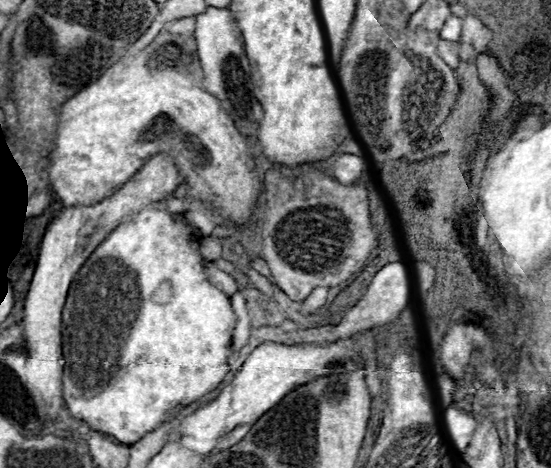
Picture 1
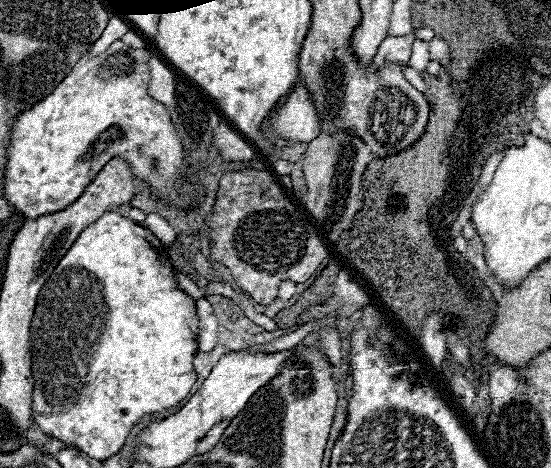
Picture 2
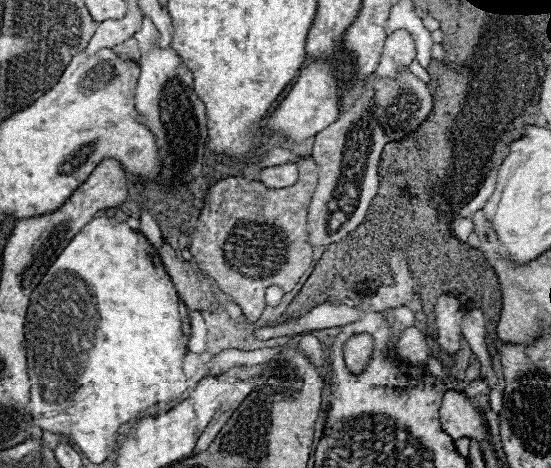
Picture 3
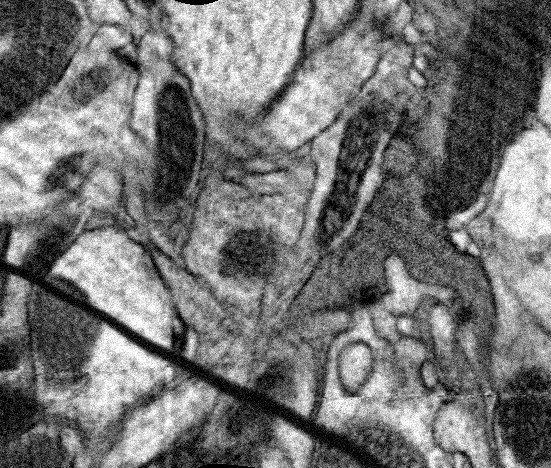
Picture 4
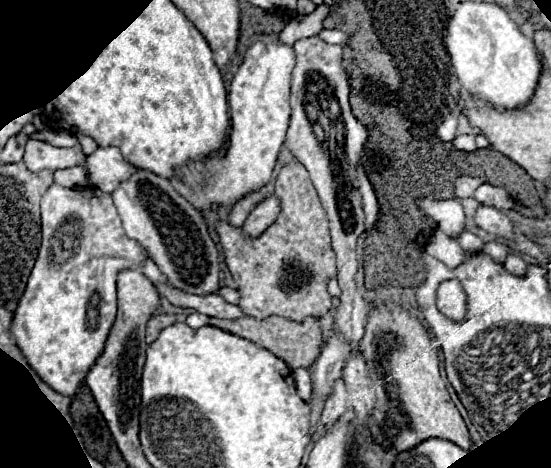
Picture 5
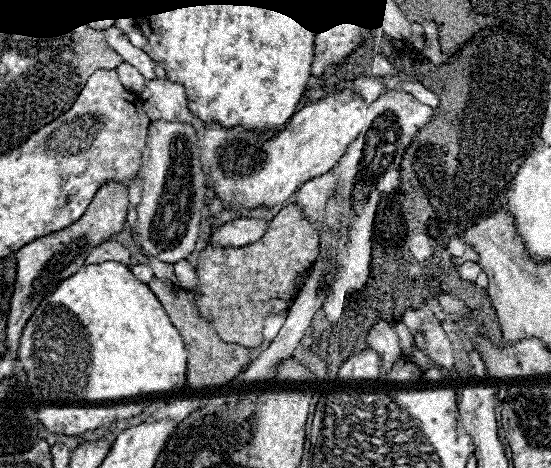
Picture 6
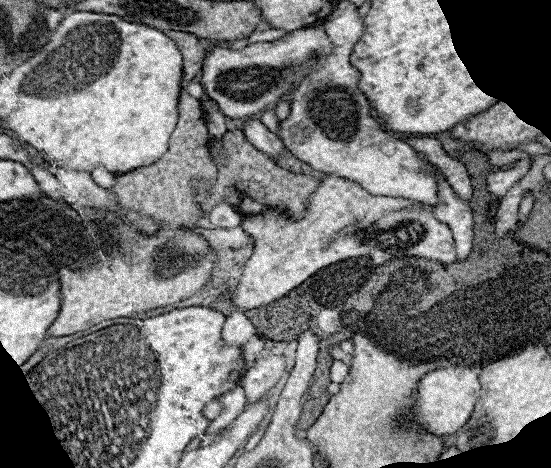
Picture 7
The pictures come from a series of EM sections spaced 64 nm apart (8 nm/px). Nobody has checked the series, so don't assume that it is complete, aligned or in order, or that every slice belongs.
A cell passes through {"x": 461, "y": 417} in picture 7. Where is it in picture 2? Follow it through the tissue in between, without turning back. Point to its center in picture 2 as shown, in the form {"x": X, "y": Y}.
{"x": 527, "y": 215}

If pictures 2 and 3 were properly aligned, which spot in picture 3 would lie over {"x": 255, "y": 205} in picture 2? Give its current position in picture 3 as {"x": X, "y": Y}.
{"x": 244, "y": 215}

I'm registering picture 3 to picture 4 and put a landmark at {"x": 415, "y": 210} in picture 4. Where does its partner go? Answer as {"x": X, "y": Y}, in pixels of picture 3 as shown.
{"x": 418, "y": 204}

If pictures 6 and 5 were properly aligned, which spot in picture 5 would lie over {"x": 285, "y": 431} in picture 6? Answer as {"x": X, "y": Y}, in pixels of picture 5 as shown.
{"x": 423, "y": 387}

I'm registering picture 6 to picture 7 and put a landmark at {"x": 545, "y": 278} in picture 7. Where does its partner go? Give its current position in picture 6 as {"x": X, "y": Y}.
{"x": 492, "y": 37}

